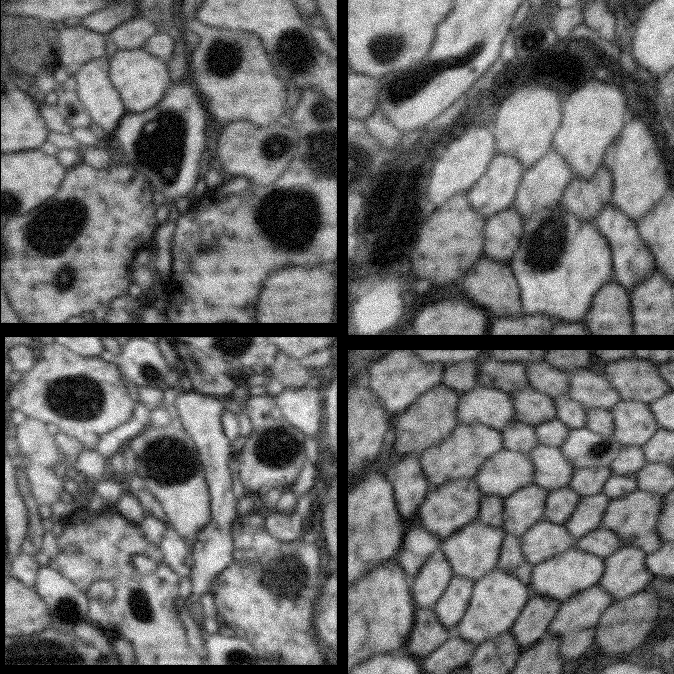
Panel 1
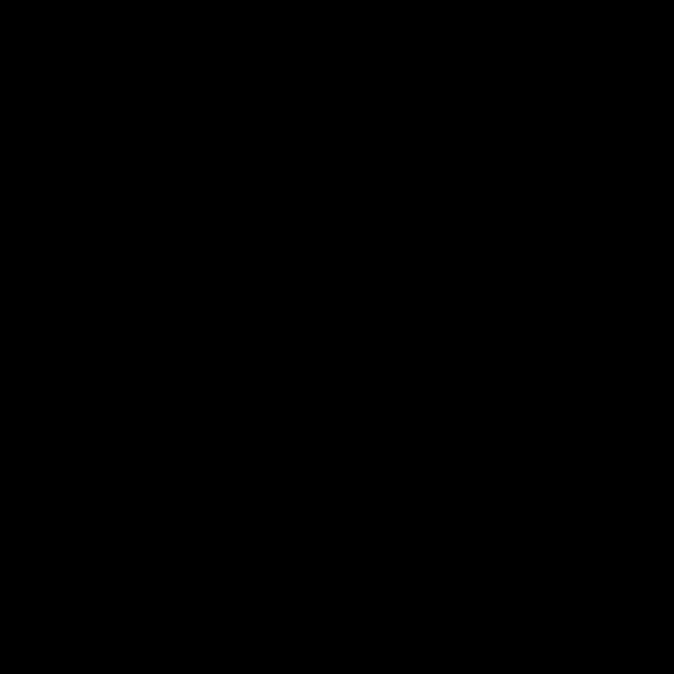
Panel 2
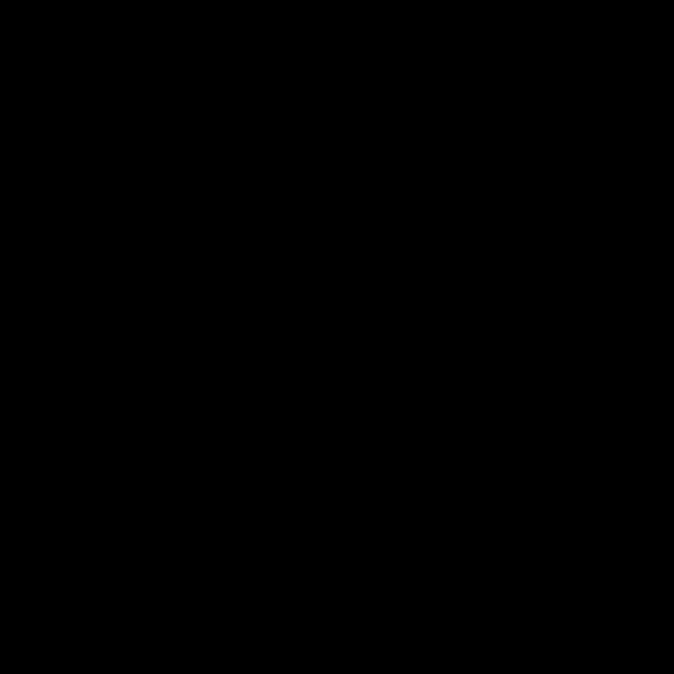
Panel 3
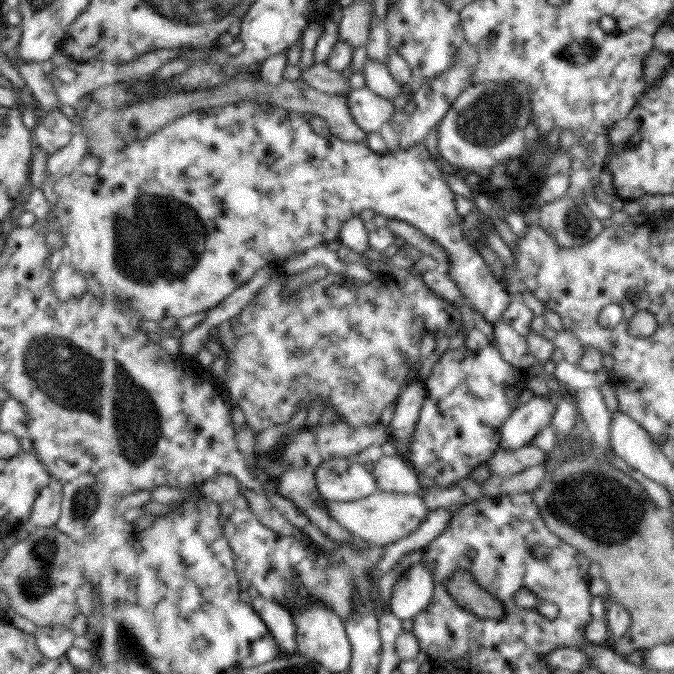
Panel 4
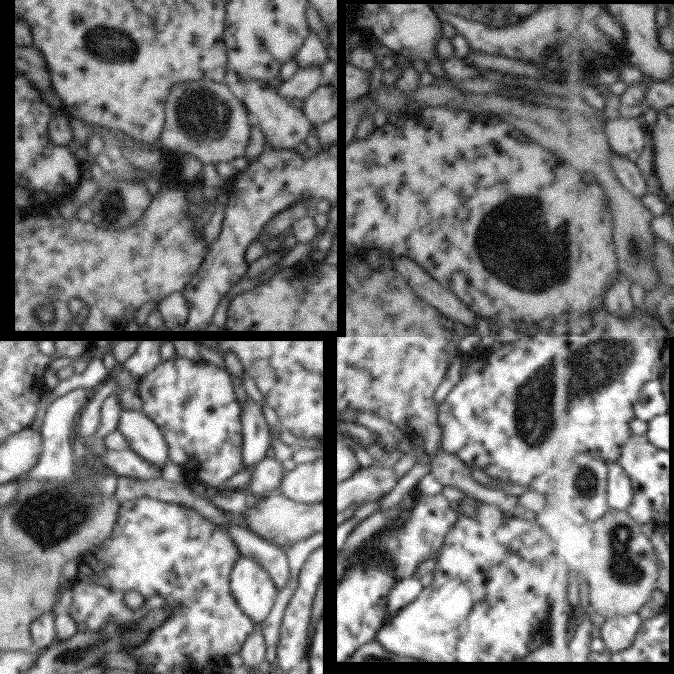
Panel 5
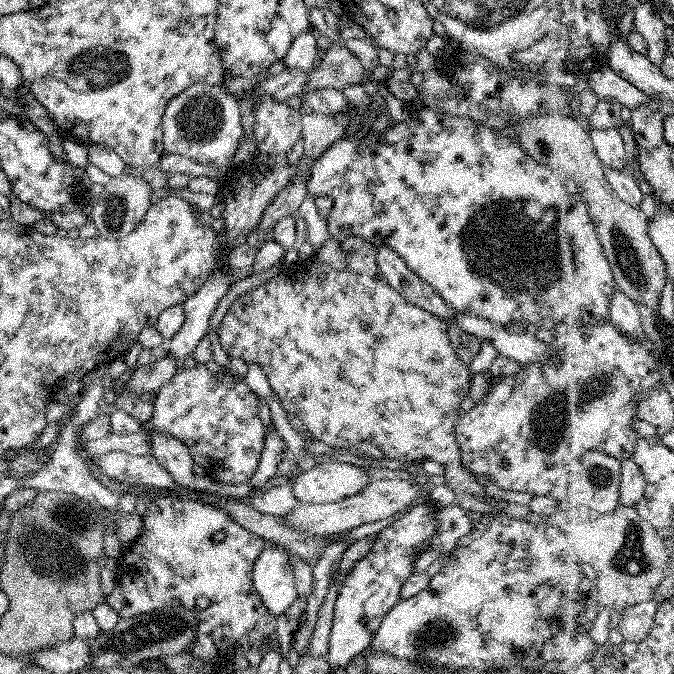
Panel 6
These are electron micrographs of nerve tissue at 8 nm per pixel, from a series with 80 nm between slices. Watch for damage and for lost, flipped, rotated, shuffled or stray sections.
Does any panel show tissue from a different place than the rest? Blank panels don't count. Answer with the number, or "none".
1

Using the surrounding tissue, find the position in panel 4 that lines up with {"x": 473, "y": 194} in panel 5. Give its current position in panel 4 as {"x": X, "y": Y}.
{"x": 209, "y": 191}

